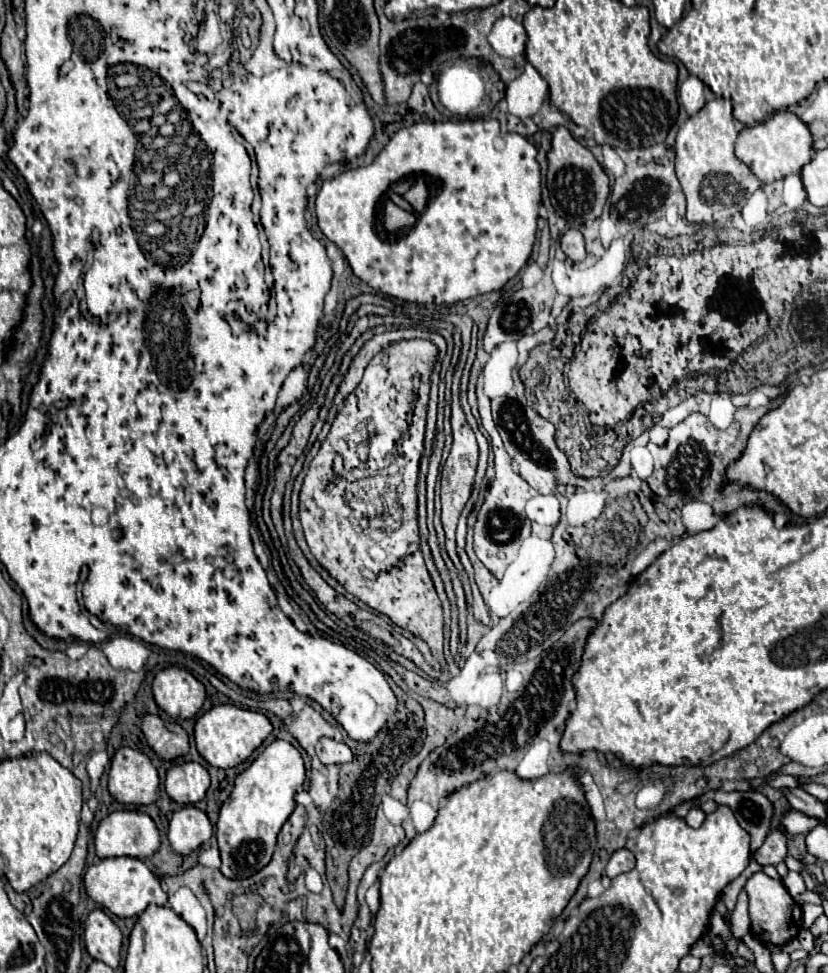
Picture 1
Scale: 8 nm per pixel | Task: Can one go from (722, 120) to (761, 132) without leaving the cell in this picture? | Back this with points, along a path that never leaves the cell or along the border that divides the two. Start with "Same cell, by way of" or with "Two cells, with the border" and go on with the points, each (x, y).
Two cells, with the border (739, 128), (739, 137), (734, 147), (735, 156), (749, 166), (753, 174), (761, 182)

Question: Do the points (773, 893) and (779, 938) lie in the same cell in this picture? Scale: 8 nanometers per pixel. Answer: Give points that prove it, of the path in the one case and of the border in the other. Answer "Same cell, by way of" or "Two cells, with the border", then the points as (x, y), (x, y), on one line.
Same cell, by way of (780, 916)

